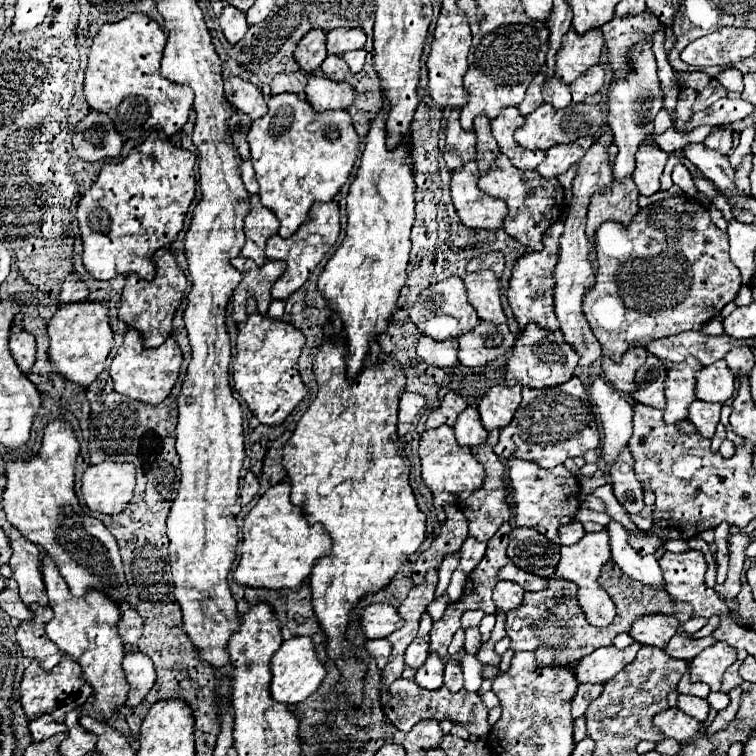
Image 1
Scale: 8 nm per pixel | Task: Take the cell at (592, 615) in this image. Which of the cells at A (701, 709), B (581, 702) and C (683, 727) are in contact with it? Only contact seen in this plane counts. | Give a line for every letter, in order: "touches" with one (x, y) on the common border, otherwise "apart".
A: apart
B: apart
C: apart

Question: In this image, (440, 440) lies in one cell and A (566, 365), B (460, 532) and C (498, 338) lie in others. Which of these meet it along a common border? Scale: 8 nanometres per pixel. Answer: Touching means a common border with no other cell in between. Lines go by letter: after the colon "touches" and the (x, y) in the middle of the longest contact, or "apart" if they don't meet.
A: apart
B: touches (444, 511)
C: apart

